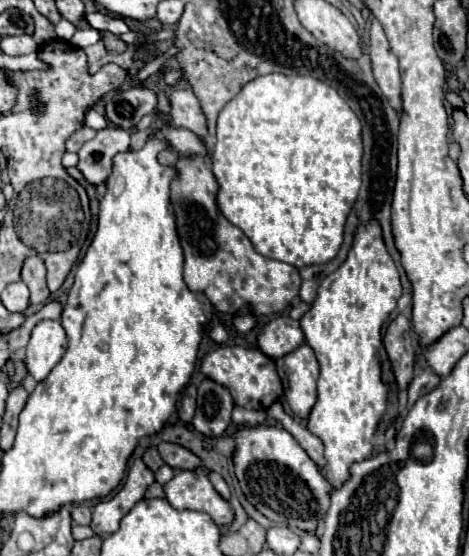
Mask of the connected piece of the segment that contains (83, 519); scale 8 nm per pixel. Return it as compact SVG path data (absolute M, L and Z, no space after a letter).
M76 504L72 508L72 520L76 524L90 524L90 516L92 516L92 508L86 504Z

